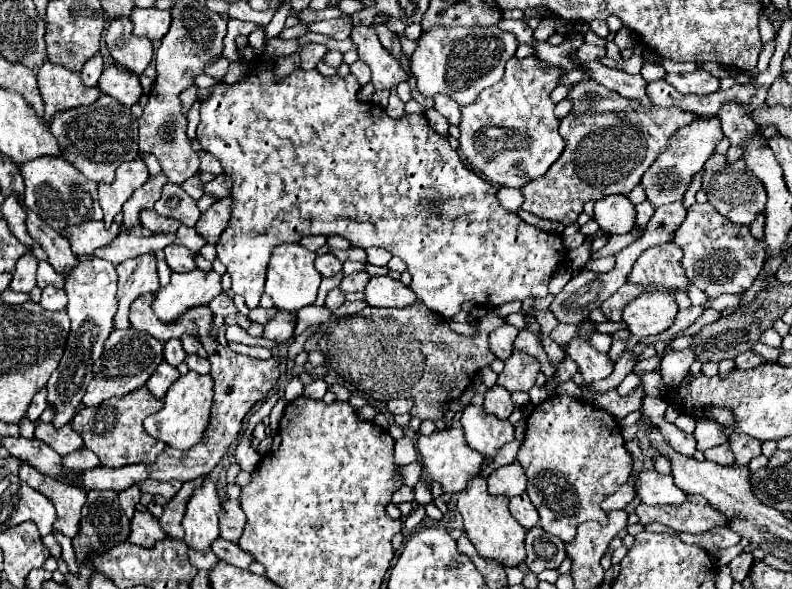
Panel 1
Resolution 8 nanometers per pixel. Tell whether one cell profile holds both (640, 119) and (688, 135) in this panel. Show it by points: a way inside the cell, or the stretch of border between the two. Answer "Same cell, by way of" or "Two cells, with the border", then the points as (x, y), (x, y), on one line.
Two cells, with the border (640, 184), (643, 174), (653, 165), (659, 154), (669, 147), (672, 135), (675, 135), (677, 130), (680, 130), (683, 126), (690, 124), (696, 117)

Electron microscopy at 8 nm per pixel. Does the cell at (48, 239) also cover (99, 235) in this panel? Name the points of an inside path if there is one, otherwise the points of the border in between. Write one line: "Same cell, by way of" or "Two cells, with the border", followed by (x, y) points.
Two cells, with the border (62, 234), (68, 238), (68, 241), (71, 243), (72, 251), (75, 253), (75, 256), (78, 257)

